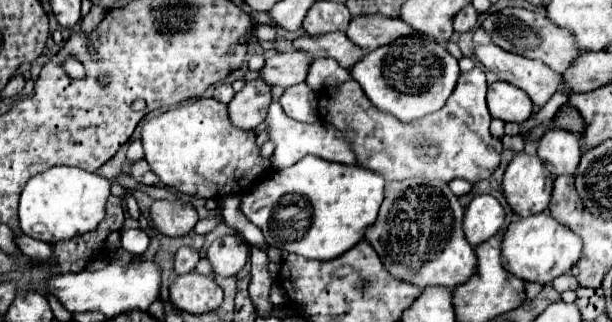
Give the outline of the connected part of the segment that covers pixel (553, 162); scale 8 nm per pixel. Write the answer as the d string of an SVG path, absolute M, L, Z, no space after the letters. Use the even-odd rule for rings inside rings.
M550 129L538 143L538 157L552 175L572 175L580 163L578 137L564 129Z

